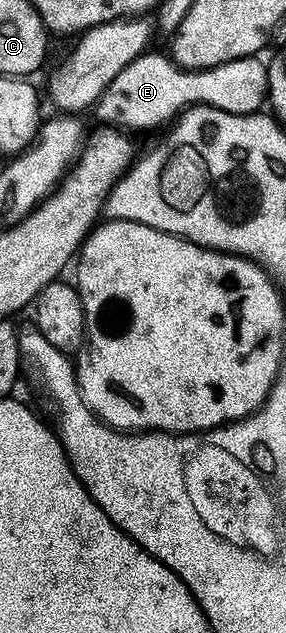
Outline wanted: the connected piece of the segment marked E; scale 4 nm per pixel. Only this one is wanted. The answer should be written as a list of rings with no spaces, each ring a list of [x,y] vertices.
[[[165,52],[162,53],[142,53],[108,84],[92,109],[103,126],[117,127],[122,131],[154,129],[165,121],[173,122],[191,107],[209,107],[229,113],[257,113],[267,104],[267,66],[262,61],[258,62],[257,56],[241,57],[211,69],[181,69]]]

